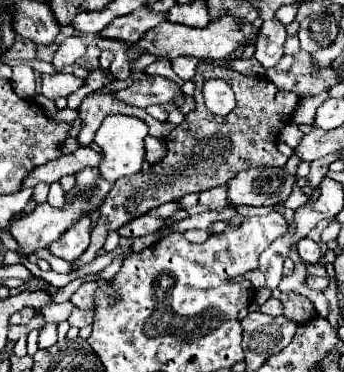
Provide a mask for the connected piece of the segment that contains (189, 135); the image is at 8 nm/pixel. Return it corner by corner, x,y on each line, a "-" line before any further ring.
229,67
221,69
225,69
227,83
233,85
237,107
225,117
211,115
205,109
203,95
193,95
197,109
187,113
185,119
167,135
167,155
159,163
151,165
153,173
141,171
117,180
111,187
103,205
99,207
101,217
93,231
89,249
83,253
83,257
79,257
79,261
73,261
75,269
91,263
97,257
97,251
105,243
107,231
117,231
121,225
135,217
141,217
147,211
175,201
183,195
225,185
227,177
233,177
241,169
283,167
287,163
287,157
277,151
277,135
279,129
293,117
299,97
291,91
277,89
267,79
257,81
257,77
239,75

